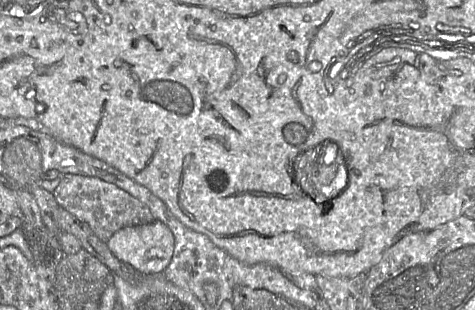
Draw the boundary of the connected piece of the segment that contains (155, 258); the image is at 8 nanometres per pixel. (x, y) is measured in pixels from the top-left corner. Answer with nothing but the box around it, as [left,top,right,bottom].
[106,220,175,275]

